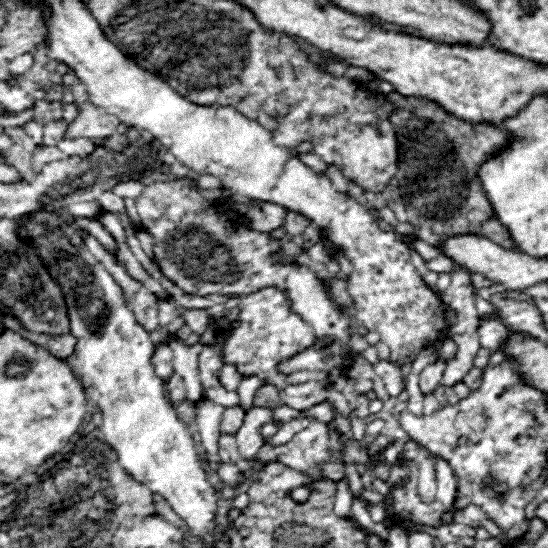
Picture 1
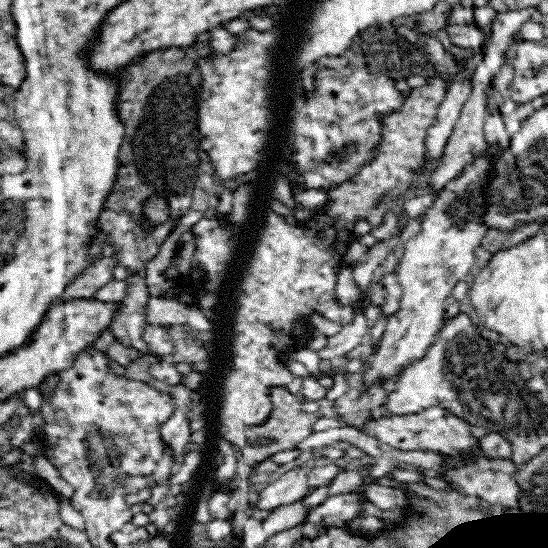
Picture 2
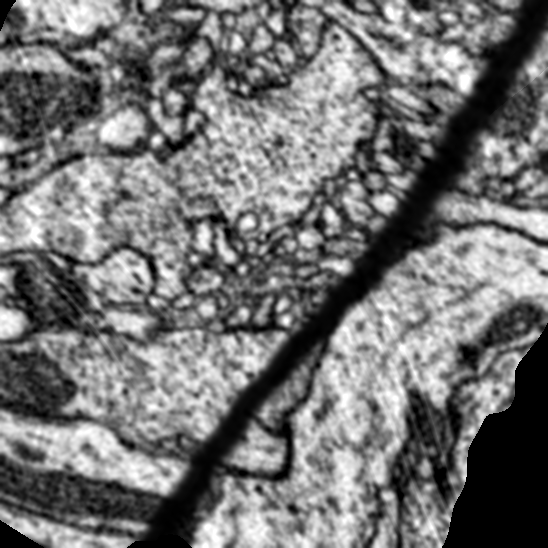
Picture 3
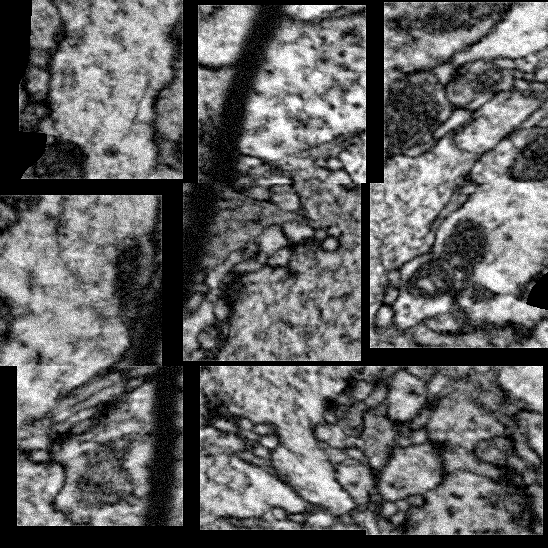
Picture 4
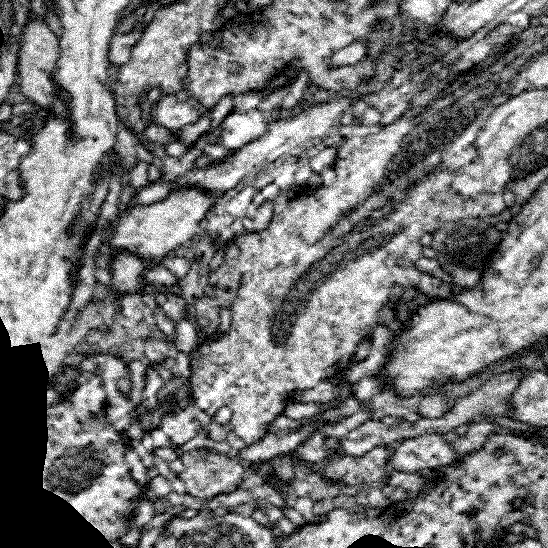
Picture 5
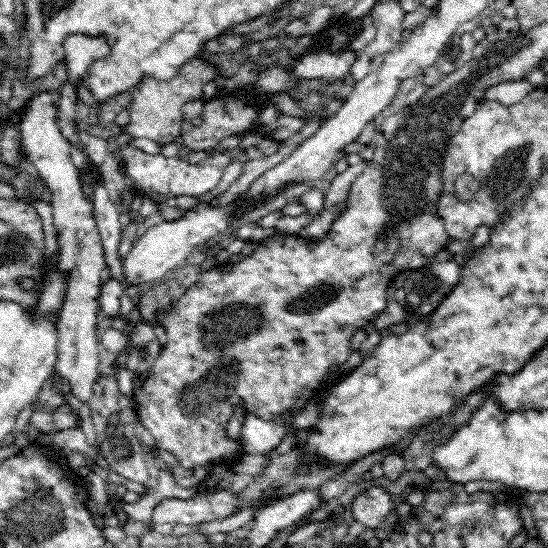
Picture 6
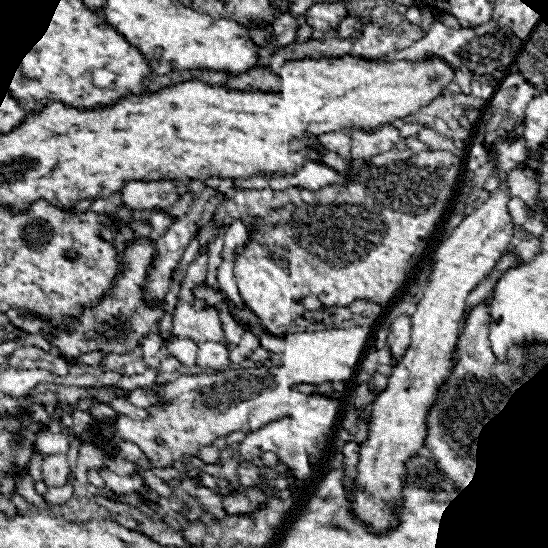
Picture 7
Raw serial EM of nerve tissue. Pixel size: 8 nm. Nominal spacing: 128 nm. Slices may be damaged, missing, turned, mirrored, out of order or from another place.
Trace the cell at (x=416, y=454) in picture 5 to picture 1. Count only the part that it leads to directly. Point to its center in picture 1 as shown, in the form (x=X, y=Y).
(x=73, y=509)

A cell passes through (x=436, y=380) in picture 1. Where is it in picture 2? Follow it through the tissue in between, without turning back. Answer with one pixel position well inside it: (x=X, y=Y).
(x=160, y=342)

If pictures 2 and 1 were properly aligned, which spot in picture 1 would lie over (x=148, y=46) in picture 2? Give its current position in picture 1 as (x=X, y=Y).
(x=439, y=90)

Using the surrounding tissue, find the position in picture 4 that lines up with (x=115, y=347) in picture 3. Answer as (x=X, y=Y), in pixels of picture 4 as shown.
(x=337, y=99)

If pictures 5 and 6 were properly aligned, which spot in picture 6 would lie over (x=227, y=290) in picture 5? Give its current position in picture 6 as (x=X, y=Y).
(x=168, y=322)

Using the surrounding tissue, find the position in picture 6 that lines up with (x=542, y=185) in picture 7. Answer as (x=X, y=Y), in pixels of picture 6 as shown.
(x=57, y=474)

